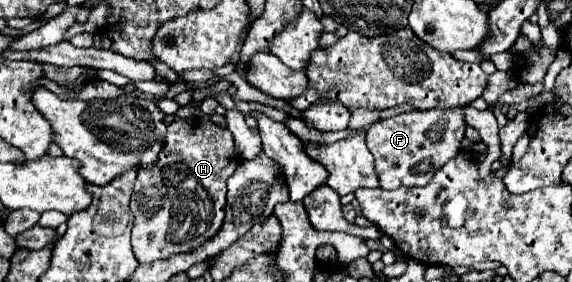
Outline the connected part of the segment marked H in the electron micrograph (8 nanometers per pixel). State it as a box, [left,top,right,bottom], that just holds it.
[130,119,240,263]

